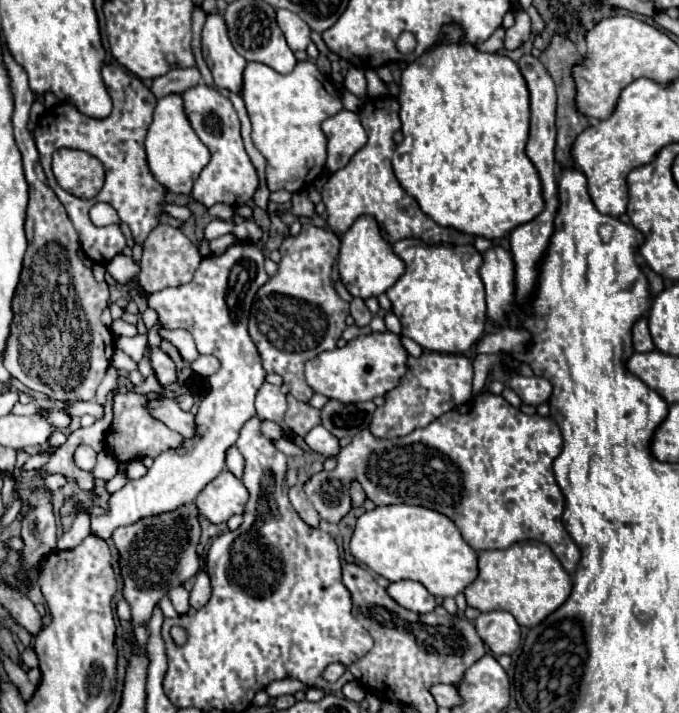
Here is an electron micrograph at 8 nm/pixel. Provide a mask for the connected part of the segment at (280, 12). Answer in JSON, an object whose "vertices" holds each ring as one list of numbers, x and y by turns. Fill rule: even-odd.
{"vertices":[[276,8,276,16,278,16,278,26,282,30,282,34,286,36,288,46,296,52,296,50,306,50,306,46,310,44,310,28,308,24,296,16,290,10,284,8]]}

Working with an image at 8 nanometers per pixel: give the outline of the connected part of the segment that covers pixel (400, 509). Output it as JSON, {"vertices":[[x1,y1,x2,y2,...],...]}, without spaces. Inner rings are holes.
{"vertices":[[394,504,394,506,376,506,370,512,364,512,356,520,354,534,350,538,350,552,352,556,374,570,376,574,384,576,390,582,398,580,416,580,424,584,424,588,434,596,456,596,460,594,474,578,478,576,478,562,476,552,462,540,454,522,434,510,422,506,408,506,408,504]]}

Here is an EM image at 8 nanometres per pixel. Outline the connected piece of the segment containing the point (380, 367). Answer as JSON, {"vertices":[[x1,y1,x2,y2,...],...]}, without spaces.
{"vertices":[[392,332,358,336,350,340,344,348,336,348,330,352,322,352,320,358,312,358,306,362,306,384,326,398,334,398,338,402,364,402,376,396,384,396,390,388,398,384,398,380,406,372,406,356,408,352,402,348,400,338]]}

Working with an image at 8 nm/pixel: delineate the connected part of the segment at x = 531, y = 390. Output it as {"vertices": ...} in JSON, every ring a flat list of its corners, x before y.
{"vertices":[[516,374,514,378,510,378,508,386,512,390,516,390,516,394,522,398,524,404,532,404,532,406,538,406,538,404,546,402,552,394,552,384,544,378,540,378,540,376,526,378,526,376]]}

